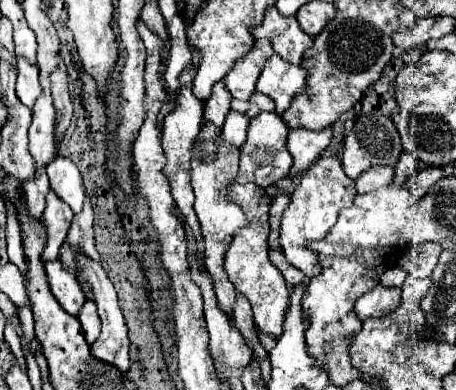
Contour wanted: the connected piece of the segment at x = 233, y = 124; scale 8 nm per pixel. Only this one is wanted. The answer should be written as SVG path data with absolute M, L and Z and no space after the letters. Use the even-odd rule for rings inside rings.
M230 112L226 116L226 122L222 126L222 140L226 146L234 146L234 148L242 148L242 144L246 142L246 132L248 132L248 118L244 114L238 112Z

